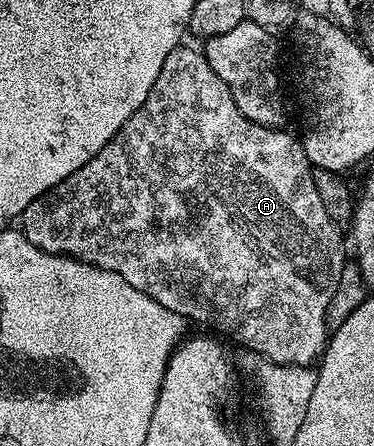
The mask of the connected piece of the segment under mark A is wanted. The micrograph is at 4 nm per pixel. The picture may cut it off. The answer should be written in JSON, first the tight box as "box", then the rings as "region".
{"box":[20,44,344,367],"region":[[[189,44],[178,46],[164,60],[164,68],[160,68],[160,76],[156,76],[156,84],[152,84],[152,92],[148,92],[148,100],[132,112],[130,119],[72,176],[68,176],[56,188],[52,188],[44,196],[32,200],[21,216],[20,229],[36,248],[49,254],[64,254],[67,258],[78,258],[93,266],[104,268],[108,272],[116,272],[132,284],[140,292],[152,296],[158,304],[164,304],[181,318],[203,322],[211,326],[219,335],[227,334],[234,342],[243,342],[250,350],[255,350],[259,359],[274,362],[277,366],[313,367],[322,357],[328,341],[328,311],[332,304],[332,296],[338,290],[338,281],[342,275],[344,259],[342,259],[342,238],[338,227],[324,212],[324,203],[316,193],[314,170],[308,156],[304,152],[301,141],[297,137],[285,134],[285,129],[272,126],[261,126],[248,120],[236,108],[236,100],[232,100],[232,92],[212,72],[212,64],[208,64],[205,53],[201,49],[193,50]]]}

